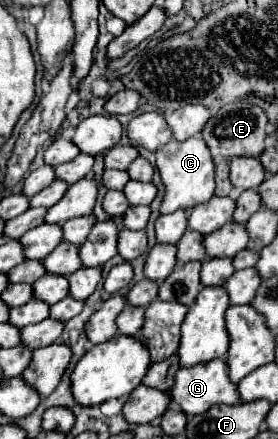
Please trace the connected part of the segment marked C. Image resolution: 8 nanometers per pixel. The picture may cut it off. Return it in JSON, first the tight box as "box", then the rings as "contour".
{"box":[156,137,214,213],"contour":[[[200,137],[186,141],[172,139],[156,151],[156,167],[160,171],[166,195],[162,201],[162,213],[174,213],[176,209],[192,209],[194,205],[206,203],[214,195],[214,159],[208,145]]]}

